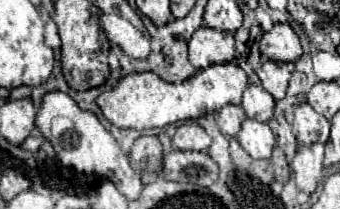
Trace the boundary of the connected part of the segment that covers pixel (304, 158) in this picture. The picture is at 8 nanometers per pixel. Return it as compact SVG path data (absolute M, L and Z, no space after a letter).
M314 143L314 145L304 145L298 147L298 155L290 163L294 171L294 181L300 191L304 193L314 193L318 187L318 181L322 179L322 161L324 161L324 145Z

